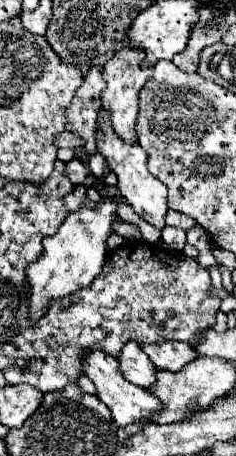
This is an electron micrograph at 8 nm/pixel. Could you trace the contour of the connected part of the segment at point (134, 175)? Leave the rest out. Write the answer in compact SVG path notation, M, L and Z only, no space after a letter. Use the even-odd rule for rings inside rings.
M108 114L104 116L104 120L96 128L96 150L98 150L98 154L102 154L106 158L110 170L118 176L116 188L122 194L122 198L148 224L152 224L156 228L164 228L166 226L164 224L164 214L168 210L168 206L166 206L166 186L148 172L148 156L142 150L142 146L140 144L126 144L126 142L122 142L120 136L116 136Z

